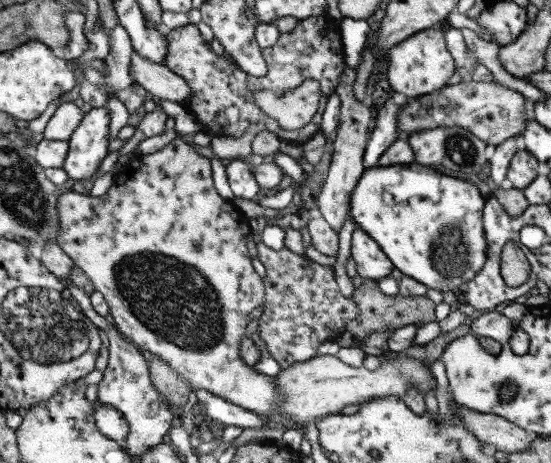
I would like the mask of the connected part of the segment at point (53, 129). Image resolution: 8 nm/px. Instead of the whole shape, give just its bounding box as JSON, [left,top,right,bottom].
[42,102,84,141]

